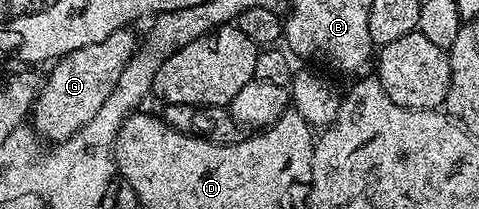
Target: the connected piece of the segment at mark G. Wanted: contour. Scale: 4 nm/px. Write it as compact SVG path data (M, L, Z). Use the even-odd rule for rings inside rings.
M127 28L112 32L112 36L100 40L100 44L76 48L49 67L50 75L41 83L32 111L32 129L39 139L46 141L47 138L50 144L67 142L100 112L104 100L108 100L108 92L116 88L116 80L120 80L140 45L139 35L137 38L132 31Z

